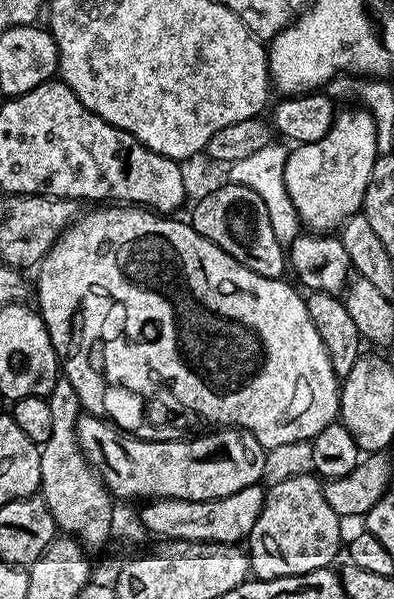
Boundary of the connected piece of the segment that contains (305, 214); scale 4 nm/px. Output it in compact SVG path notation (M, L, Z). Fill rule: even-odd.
M367 108L360 110L341 109L326 136L317 142L306 142L289 149L286 160L286 190L301 223L312 232L332 232L344 225L346 219L361 213L364 193L370 184L370 172L374 168L378 151L376 149L376 125Z

